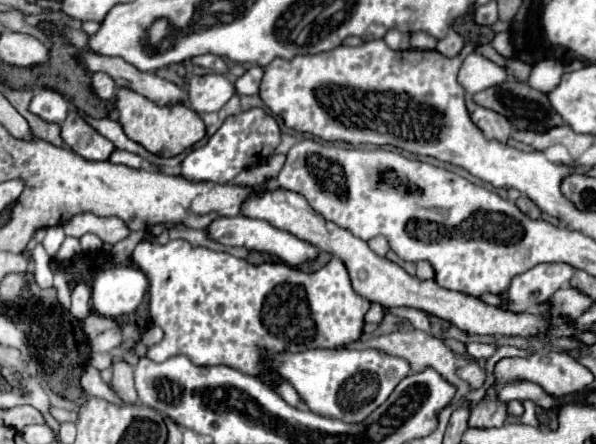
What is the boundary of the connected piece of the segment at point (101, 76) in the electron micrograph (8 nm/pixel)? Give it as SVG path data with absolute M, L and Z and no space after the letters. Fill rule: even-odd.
M94 73L92 75L92 87L96 91L96 95L100 99L112 99L114 97L114 89L116 89L116 83L110 75L106 73Z

